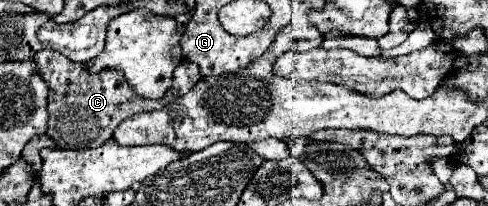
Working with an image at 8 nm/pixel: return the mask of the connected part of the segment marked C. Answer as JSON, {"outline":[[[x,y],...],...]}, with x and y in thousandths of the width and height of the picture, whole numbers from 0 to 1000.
{"outline":[[[88,238],[72,257],[68,296],[76,306],[80,364],[100,413],[100,626],[96,655],[109,665],[117,723],[178,723],[178,714],[203,714],[211,704],[240,607],[273,558],[322,539],[350,500],[350,481],[379,461],[395,432],[395,413],[412,383],[408,325],[391,296],[371,296],[359,335],[355,374],[355,432],[330,481],[330,490],[289,490],[289,471],[273,471],[264,422],[256,413],[256,383],[232,345],[223,354],[174,354],[174,325],[166,306],[141,296],[133,267]]]}

